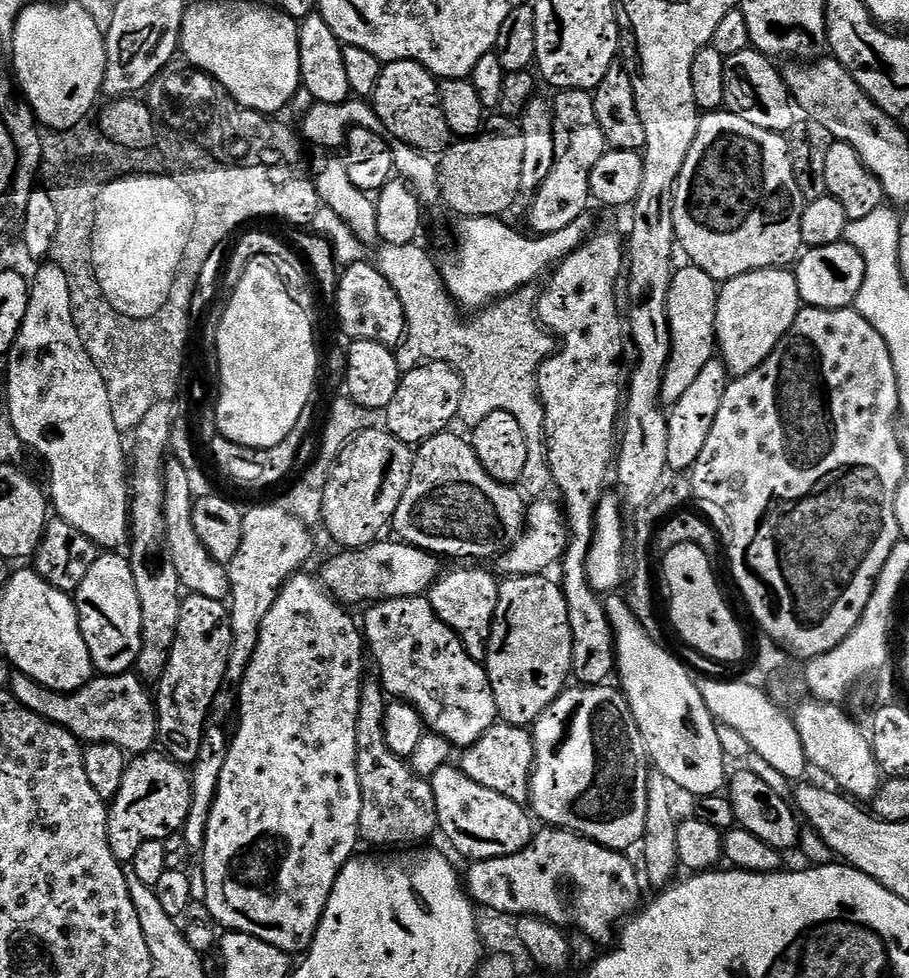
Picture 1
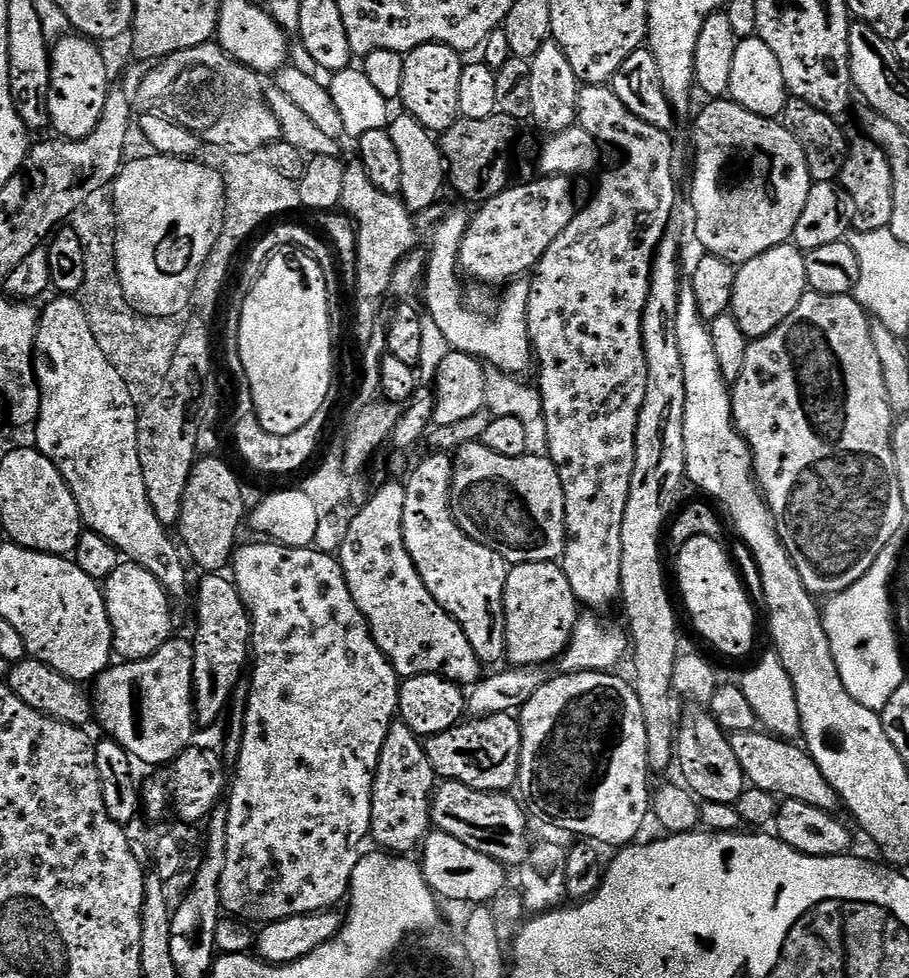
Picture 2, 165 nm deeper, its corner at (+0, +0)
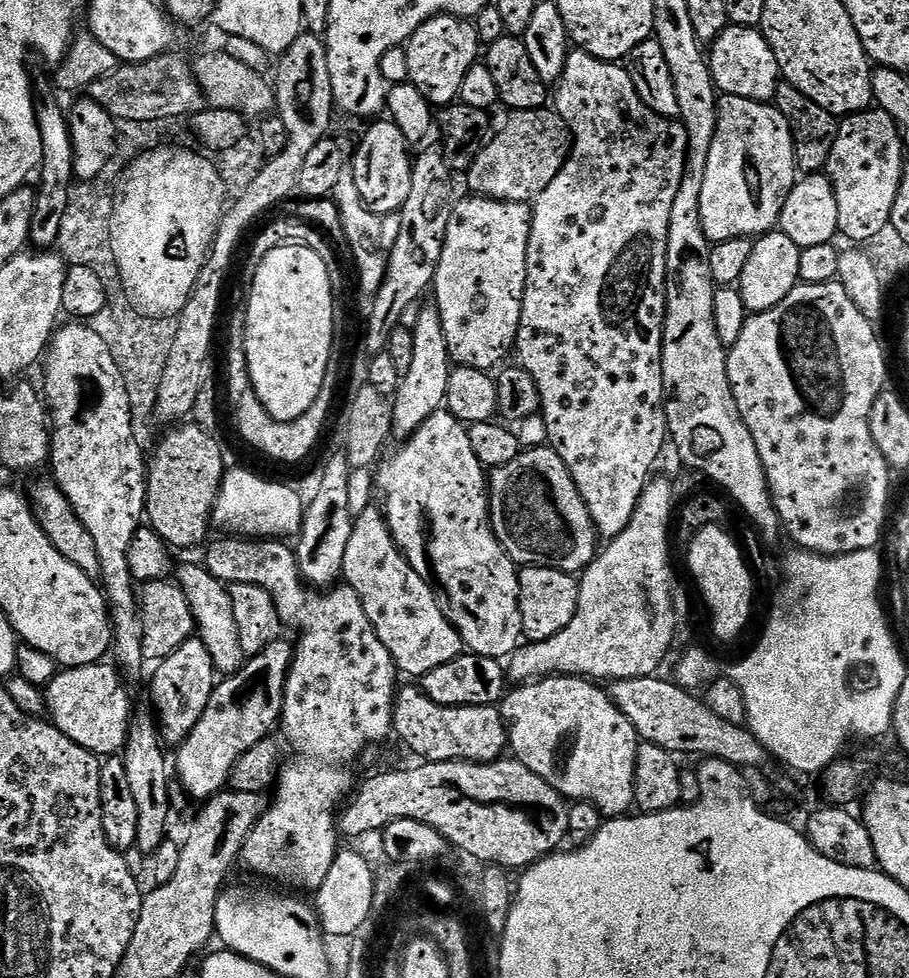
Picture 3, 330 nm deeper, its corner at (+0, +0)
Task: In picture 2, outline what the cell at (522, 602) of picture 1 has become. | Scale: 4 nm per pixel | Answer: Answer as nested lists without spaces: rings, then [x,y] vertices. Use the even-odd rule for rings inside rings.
[[[559,563],[517,564],[507,569],[503,577],[504,607],[502,619],[504,622],[504,655],[509,665],[517,669],[526,669],[532,665],[543,665],[543,660],[551,656],[559,657],[569,640],[570,621],[573,619],[574,597],[570,590],[564,572]]]

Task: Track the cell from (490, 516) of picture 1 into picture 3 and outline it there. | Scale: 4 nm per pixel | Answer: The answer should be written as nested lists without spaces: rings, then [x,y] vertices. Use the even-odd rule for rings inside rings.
[[[550,446],[521,451],[508,464],[491,469],[486,480],[486,497],[490,509],[490,527],[506,553],[516,566],[559,568],[561,572],[580,574],[597,556],[598,533],[592,525],[588,509],[582,502],[566,466]]]

